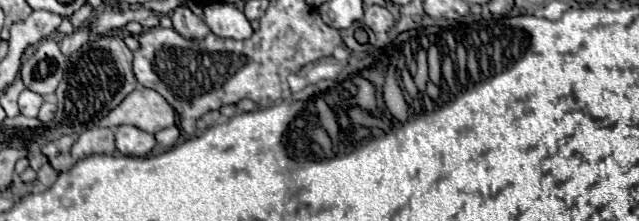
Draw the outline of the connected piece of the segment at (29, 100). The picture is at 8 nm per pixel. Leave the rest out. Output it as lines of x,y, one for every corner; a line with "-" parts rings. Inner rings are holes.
25,89
21,95
19,95
19,109
25,117
37,117
39,113
39,107
45,103
43,95
35,93
35,91
29,91

